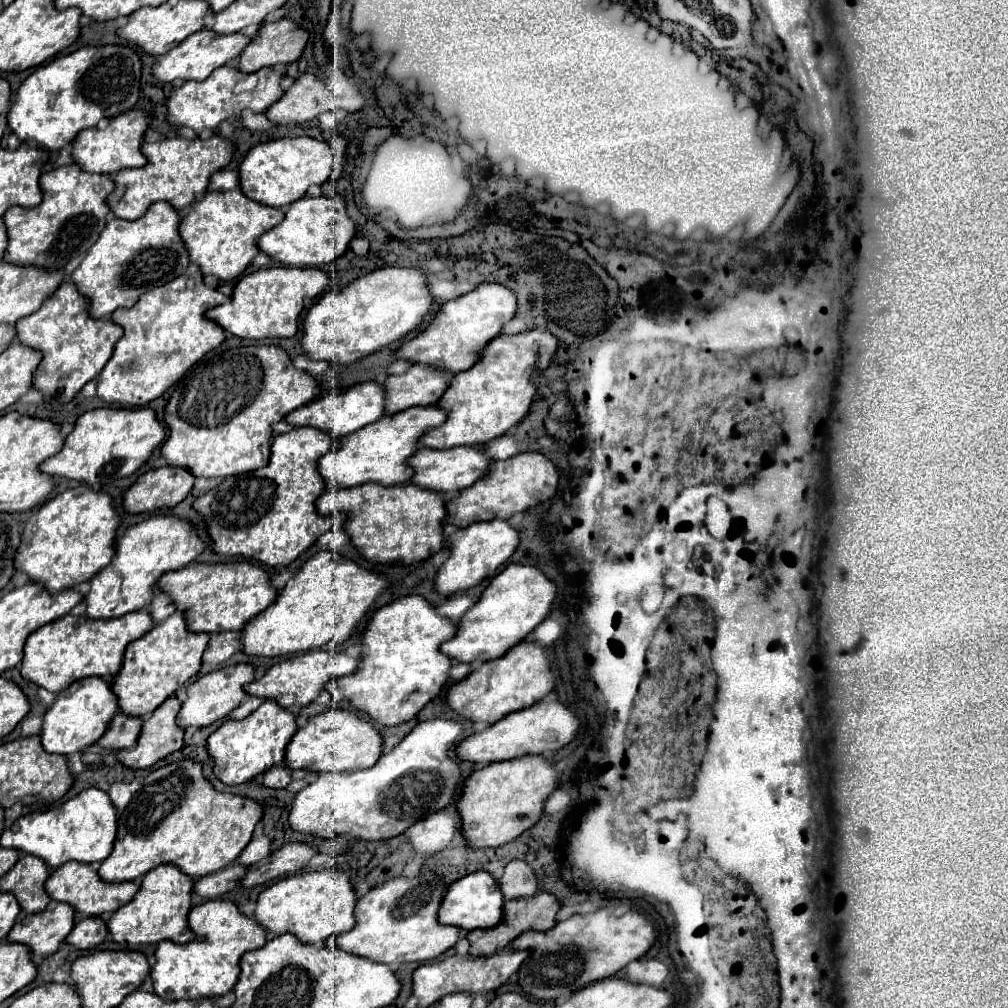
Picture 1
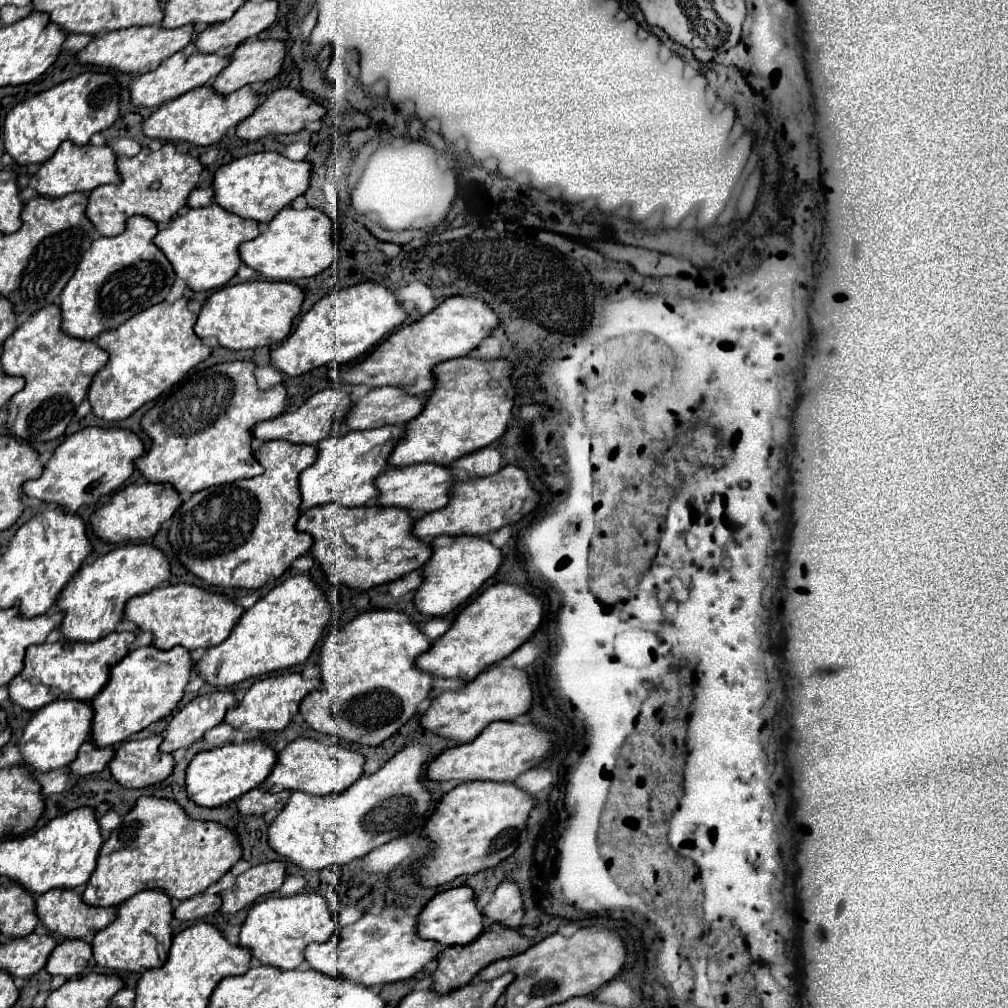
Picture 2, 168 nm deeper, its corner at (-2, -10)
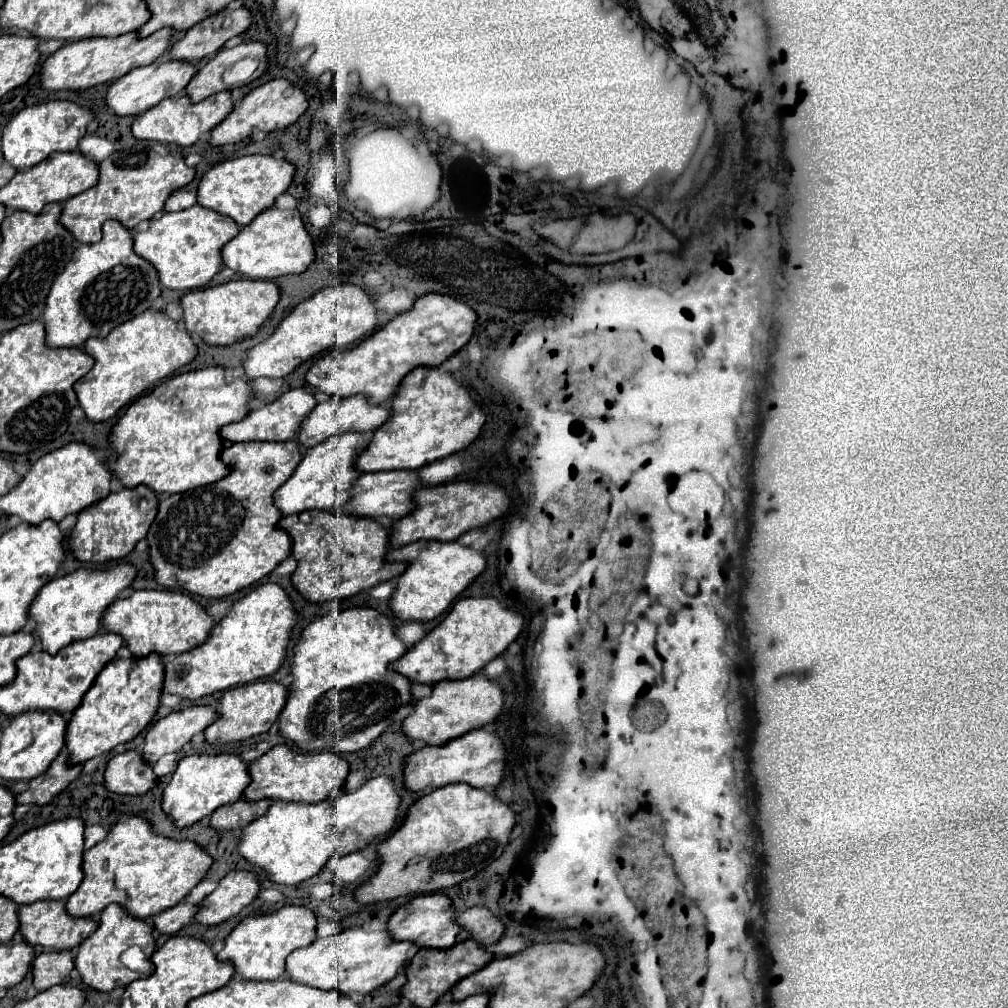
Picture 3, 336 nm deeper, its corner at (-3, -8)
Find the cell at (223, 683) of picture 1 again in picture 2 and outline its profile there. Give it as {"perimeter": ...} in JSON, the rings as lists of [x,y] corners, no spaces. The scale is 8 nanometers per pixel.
{"perimeter":[[[216,690],[212,694],[196,696],[172,716],[160,750],[174,752],[178,748],[188,748],[208,730],[224,722],[224,712],[236,704],[238,700],[230,690]]]}

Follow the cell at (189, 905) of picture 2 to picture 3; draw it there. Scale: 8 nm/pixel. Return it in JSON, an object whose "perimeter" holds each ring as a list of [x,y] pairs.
{"perimeter":[[[179,902],[177,906],[169,908],[167,912],[161,912],[159,916],[151,918],[153,928],[161,934],[175,934],[179,928],[183,928],[191,922],[191,916],[195,916],[195,908],[197,906],[193,906],[193,904]]]}

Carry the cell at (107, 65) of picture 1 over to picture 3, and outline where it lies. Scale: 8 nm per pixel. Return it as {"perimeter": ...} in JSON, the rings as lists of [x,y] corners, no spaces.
{"perimeter":[[[51,100],[31,108],[23,108],[3,130],[3,158],[15,168],[25,170],[33,168],[53,152],[73,152],[77,150],[79,138],[85,134],[87,124],[93,120],[89,110],[69,104],[65,100]]]}

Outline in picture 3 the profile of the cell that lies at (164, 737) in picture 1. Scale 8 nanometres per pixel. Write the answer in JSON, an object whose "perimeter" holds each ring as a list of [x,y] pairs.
{"perimeter":[[[123,752],[109,760],[105,770],[105,788],[113,794],[141,796],[157,784],[157,776],[149,764],[143,764],[139,752]]]}

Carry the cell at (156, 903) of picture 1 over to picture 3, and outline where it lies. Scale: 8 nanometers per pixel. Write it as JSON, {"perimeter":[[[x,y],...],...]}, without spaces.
{"perimeter":[[[109,904],[101,914],[99,914],[99,924],[97,930],[77,948],[75,956],[75,968],[79,970],[81,982],[97,992],[111,992],[113,988],[127,986],[137,978],[143,978],[143,974],[131,972],[119,962],[119,956],[129,948],[129,946],[139,946],[147,956],[155,952],[155,940],[153,940],[153,926],[147,924],[145,920],[131,920],[131,916],[123,916],[119,912],[117,904]]]}

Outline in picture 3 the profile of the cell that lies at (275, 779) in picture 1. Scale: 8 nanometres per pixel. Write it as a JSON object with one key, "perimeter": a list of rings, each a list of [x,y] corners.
{"perimeter":[[[237,800],[233,804],[227,804],[225,808],[219,808],[211,820],[209,826],[215,830],[241,830],[245,824],[255,820],[255,816],[263,816],[267,808],[271,806],[271,800],[259,800],[259,802],[243,802]]]}

